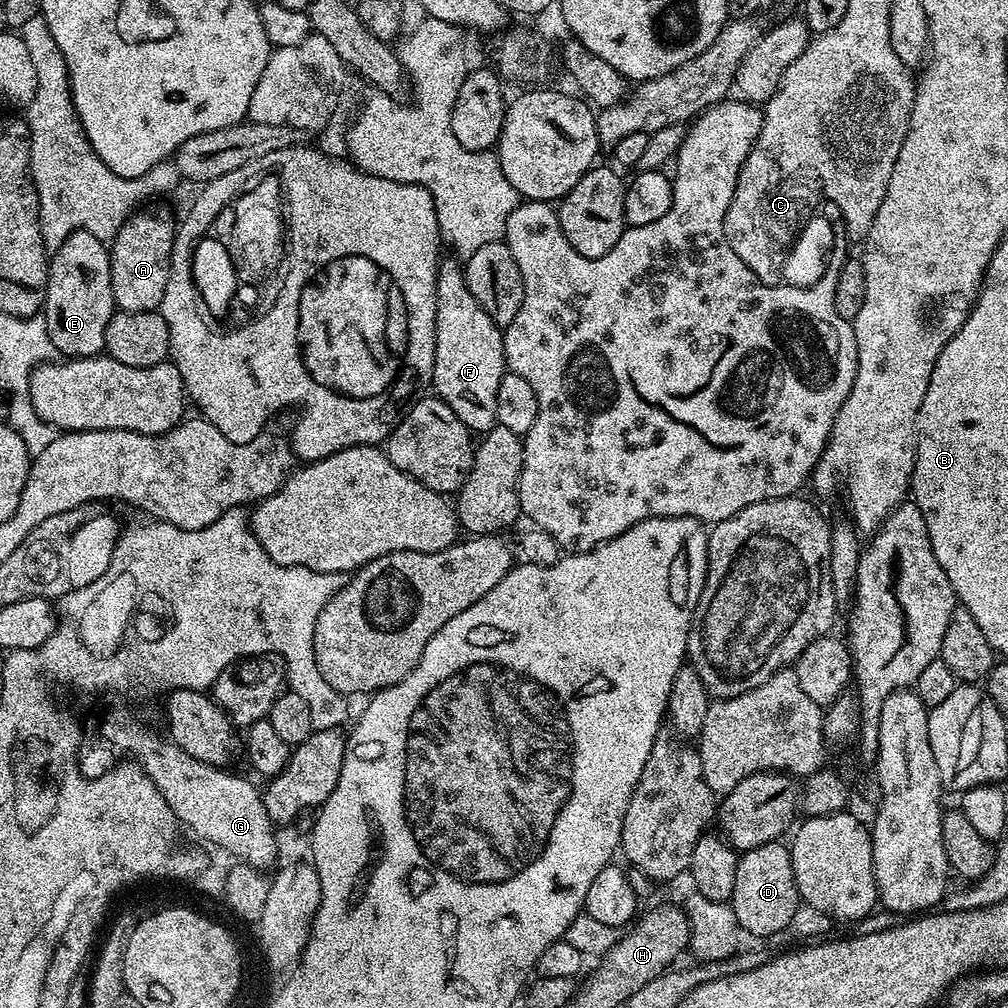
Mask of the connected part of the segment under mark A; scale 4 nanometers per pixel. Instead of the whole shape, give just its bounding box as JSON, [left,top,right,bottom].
[110,212,176,312]

